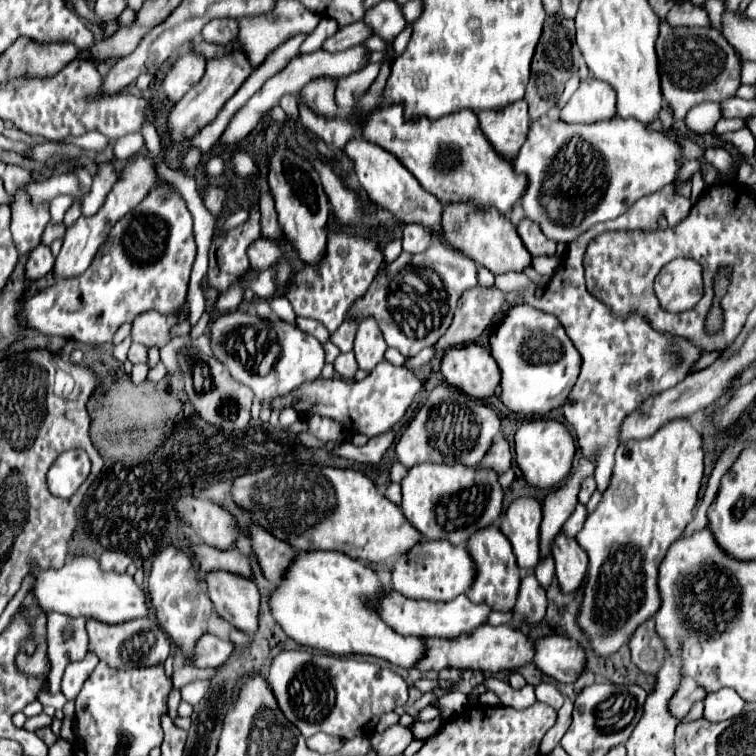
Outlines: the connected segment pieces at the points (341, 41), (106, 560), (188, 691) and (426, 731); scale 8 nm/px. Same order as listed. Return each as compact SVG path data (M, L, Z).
M355 22L351 26L341 26L331 38L323 42L321 48L327 52L339 52L339 50L347 50L351 46L361 44L369 36L371 36L371 30L363 22Z
M105 550L99 558L101 570L113 570L117 574L123 574L129 564L131 564L131 558L121 550Z
M195 680L195 682L189 682L187 686L181 688L183 700L187 700L189 704L199 704L201 698L207 694L207 688L209 688L209 680Z
M433 718L433 720L429 720L429 722L413 722L411 726L409 726L409 730L411 730L411 734L413 734L413 740L427 740L431 734L435 734L441 726L445 724L445 720L443 718Z

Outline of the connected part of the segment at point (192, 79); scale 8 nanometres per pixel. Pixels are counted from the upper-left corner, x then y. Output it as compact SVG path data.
M191 52L187 56L181 56L163 80L165 94L177 102L195 82L199 82L199 78L203 78L203 70L205 70L203 54Z

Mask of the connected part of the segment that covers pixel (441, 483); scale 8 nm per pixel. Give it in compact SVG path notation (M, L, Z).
M419 464L413 466L401 482L405 518L427 540L449 540L453 546L465 546L467 538L477 530L491 526L501 514L505 490L497 482L493 470L475 470L463 464Z

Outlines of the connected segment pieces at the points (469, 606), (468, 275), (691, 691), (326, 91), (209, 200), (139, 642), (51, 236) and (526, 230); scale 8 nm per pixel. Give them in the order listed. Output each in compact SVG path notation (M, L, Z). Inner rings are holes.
M391 588L377 606L381 606L383 620L403 636L425 636L425 638L447 638L447 640L455 640L461 634L471 634L475 628L487 624L487 618L493 612L487 604L473 604L465 594L459 594L451 602L427 602L427 600L421 602L421 600L405 598Z
M433 240L433 246L425 254L415 254L413 264L433 268L441 276L443 286L449 294L449 298L447 298L447 306L449 306L447 318L453 314L461 294L477 284L475 262L471 258L467 258L465 254L461 254L459 250L449 248L447 244L441 244L439 240Z
M685 678L681 682L679 690L673 694L673 698L669 702L669 710L677 720L681 720L689 712L691 704L695 700L703 700L703 698L705 698L705 690L697 682L693 682L691 678Z
M319 78L319 82L309 82L301 90L301 98L313 112L317 112L325 118L335 118L339 112L335 98L333 98L335 84L337 82L327 82L327 78Z
M209 186L209 188L205 188L205 192L203 192L203 200L205 200L205 206L209 208L209 212L213 214L213 216L219 216L221 214L221 210L223 210L223 204L225 204L225 192L221 190L221 188L217 188L217 186Z
M87 618L87 634L89 634L91 652L95 652L99 660L121 670L165 662L165 658L171 652L171 640L161 630L155 618L137 618L137 620L129 620L115 626L107 626L105 622L99 622L95 618Z
M49 222L49 224L47 224L46 229L43 233L41 243L51 244L53 240L56 239L63 240L66 230L67 227L63 223L55 225Z
M523 218L517 228L525 248L531 252L531 256L553 256L555 254L555 242L547 240L547 236L539 230L539 224Z

